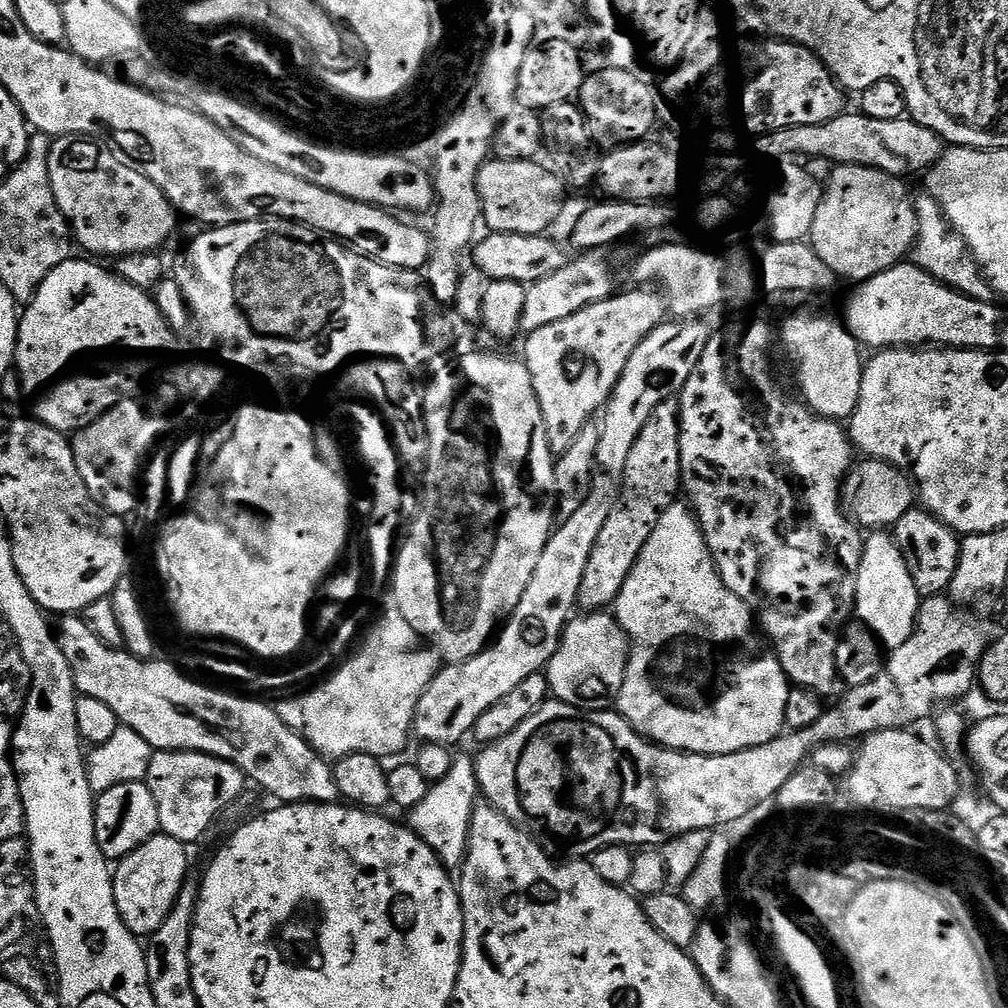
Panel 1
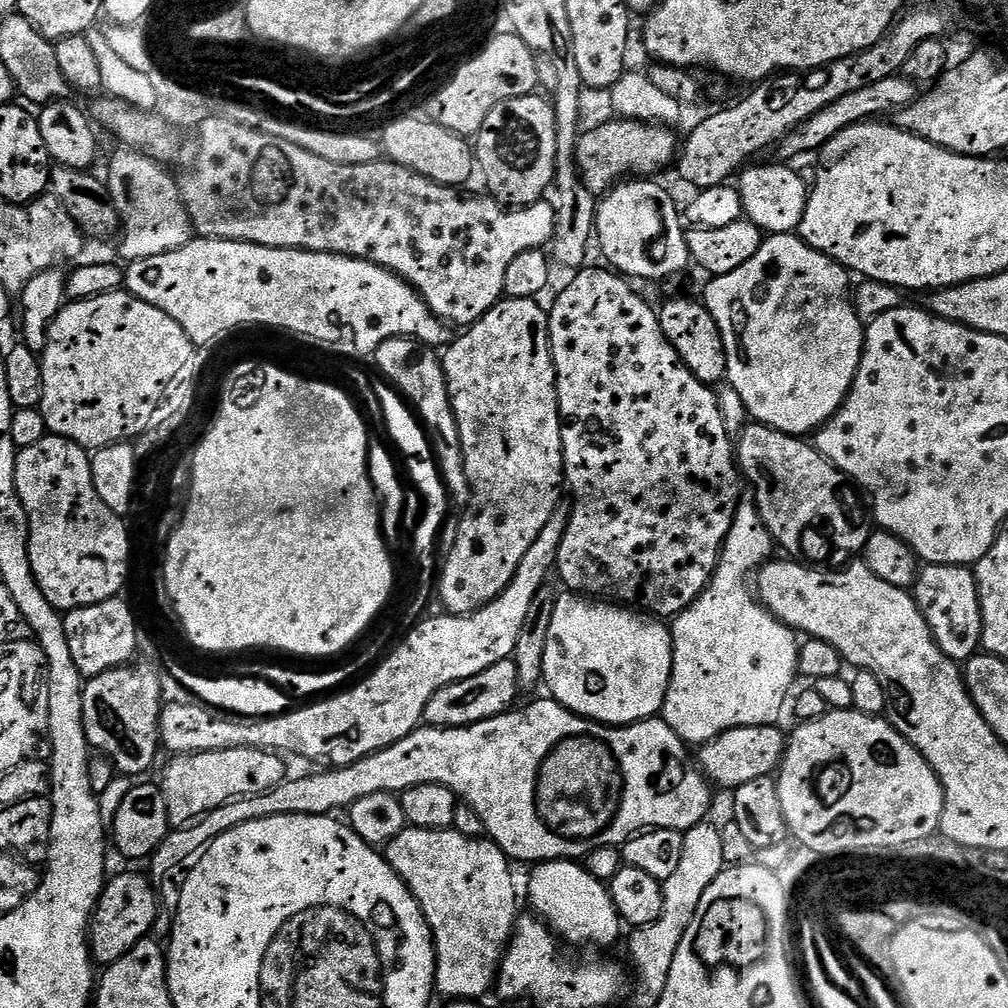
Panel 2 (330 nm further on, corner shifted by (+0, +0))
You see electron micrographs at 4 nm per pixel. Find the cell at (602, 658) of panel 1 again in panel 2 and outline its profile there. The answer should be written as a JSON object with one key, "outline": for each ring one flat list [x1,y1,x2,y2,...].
{"outline":[[579,594,557,595,554,618,550,618,550,634,546,634,544,679,551,699,578,716,597,720,600,724,623,726,651,720,663,709,672,681,672,630,667,623,649,618,628,606,601,602]]}

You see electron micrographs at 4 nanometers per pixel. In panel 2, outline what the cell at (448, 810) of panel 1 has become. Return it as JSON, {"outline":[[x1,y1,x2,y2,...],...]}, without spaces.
{"outline":[[405,826,386,845,388,865,406,882,414,894,422,914,432,931,436,944,436,986,435,991,448,996,449,1001,479,1001,489,991,493,991,496,973,504,958,504,949,518,919,516,912,516,884,512,881,512,868,507,856,491,839,464,836,452,828,413,828]]}

